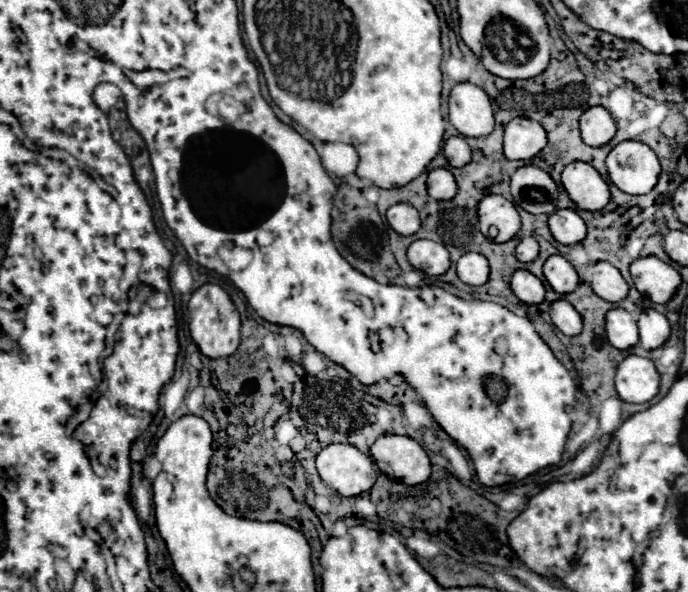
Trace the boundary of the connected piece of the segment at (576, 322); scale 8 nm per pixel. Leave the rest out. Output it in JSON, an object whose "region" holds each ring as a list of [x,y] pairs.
{"region":[[[556,300],[550,304],[550,318],[552,318],[552,324],[562,332],[562,334],[568,334],[568,336],[576,336],[582,332],[582,320],[580,320],[580,314],[572,308],[572,304],[568,304],[566,300]]]}

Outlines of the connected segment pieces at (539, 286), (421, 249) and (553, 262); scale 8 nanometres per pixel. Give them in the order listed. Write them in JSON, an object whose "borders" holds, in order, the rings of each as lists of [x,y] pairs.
{"borders":[[[[516,270],[510,286],[524,304],[540,304],[544,300],[544,284],[528,270]]],[[[414,240],[408,248],[408,262],[428,276],[440,276],[450,268],[450,254],[438,242]]],[[[560,254],[550,256],[544,262],[544,278],[554,288],[554,292],[558,292],[558,294],[572,292],[580,282],[576,270],[572,268],[572,264]]]]}

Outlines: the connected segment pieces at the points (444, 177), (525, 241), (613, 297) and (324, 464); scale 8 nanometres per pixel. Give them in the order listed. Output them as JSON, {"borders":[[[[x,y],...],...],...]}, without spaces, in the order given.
{"borders":[[[[434,168],[428,172],[428,194],[436,200],[450,200],[456,194],[456,182],[448,168]]],[[[532,236],[522,238],[520,244],[516,246],[516,258],[520,262],[532,262],[536,258],[536,250],[538,250],[538,242]]],[[[608,262],[594,264],[590,286],[600,298],[614,302],[614,304],[620,302],[622,298],[626,298],[626,294],[628,294],[628,284],[624,282],[622,274],[618,272],[618,268],[614,268]]],[[[330,444],[316,456],[316,468],[324,484],[350,498],[370,490],[376,482],[372,460],[352,444]]]]}

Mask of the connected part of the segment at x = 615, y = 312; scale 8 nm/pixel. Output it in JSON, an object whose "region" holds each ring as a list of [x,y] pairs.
{"region":[[[612,308],[606,314],[606,336],[608,342],[618,350],[634,346],[638,342],[638,326],[632,314],[624,308]]]}

